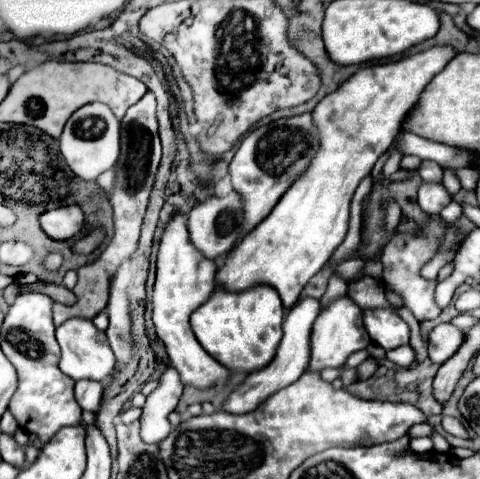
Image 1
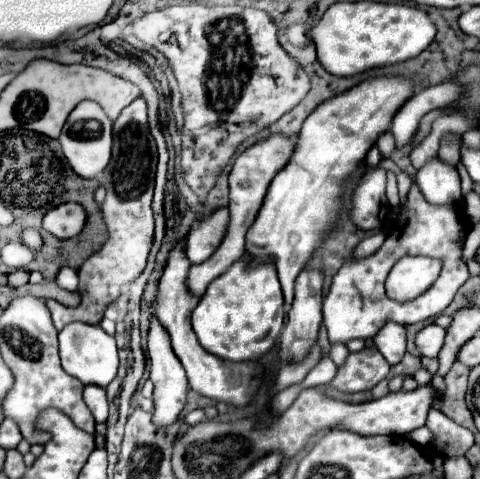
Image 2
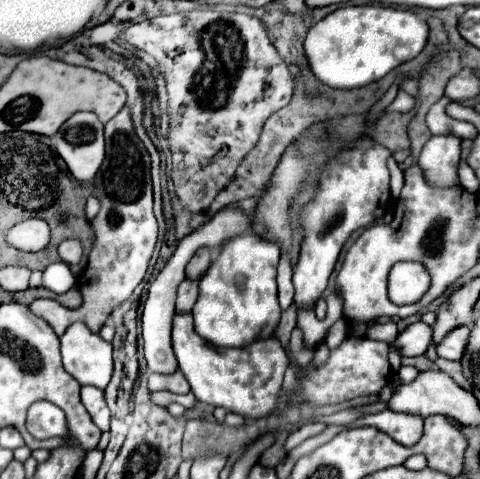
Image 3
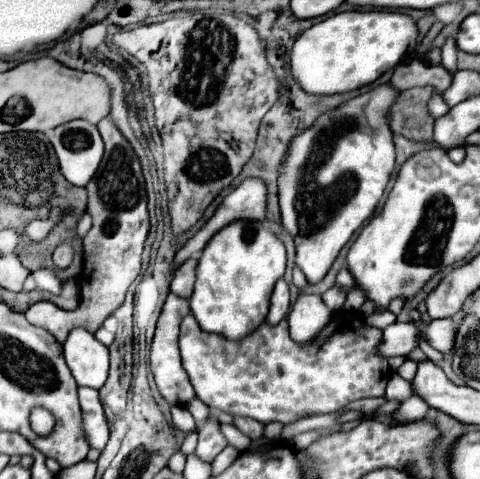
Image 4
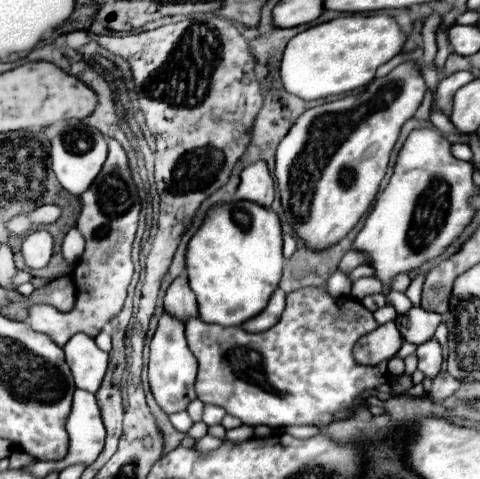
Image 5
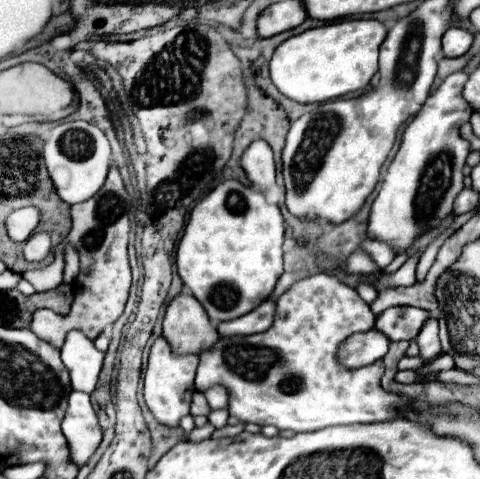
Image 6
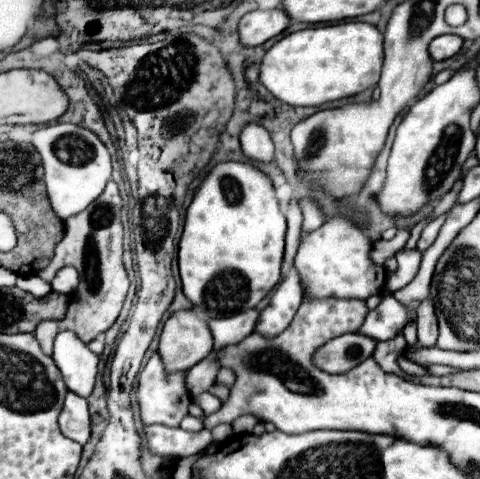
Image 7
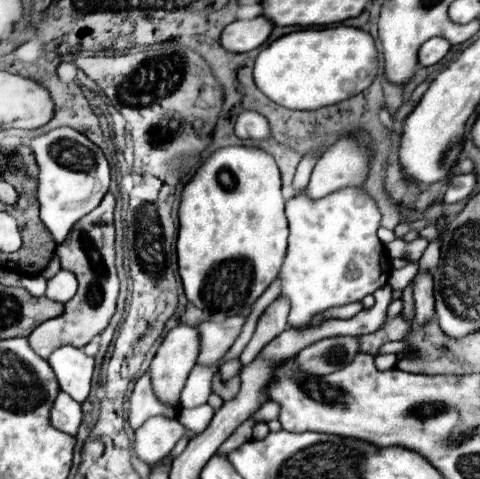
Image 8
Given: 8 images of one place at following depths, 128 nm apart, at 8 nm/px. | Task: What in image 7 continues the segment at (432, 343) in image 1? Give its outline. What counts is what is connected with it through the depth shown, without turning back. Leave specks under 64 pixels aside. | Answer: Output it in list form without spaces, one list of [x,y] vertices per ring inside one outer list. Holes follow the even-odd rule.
[[[342,334],[316,352],[314,364],[330,374],[342,374],[370,358],[376,350],[376,344],[378,342],[374,338],[364,334]]]

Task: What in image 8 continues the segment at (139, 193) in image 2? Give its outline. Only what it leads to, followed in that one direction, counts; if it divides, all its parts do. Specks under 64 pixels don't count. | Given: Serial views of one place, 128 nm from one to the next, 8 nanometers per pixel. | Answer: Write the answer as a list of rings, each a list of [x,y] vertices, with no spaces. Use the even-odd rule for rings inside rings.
[[[108,192],[100,206],[94,208],[90,214],[86,214],[82,220],[78,220],[72,226],[72,232],[68,234],[68,238],[56,248],[56,254],[60,258],[60,266],[64,270],[70,270],[76,274],[78,278],[78,292],[72,300],[68,300],[64,306],[64,314],[42,322],[38,328],[34,328],[34,332],[28,336],[32,350],[42,356],[48,358],[60,344],[72,344],[76,348],[86,346],[96,334],[100,334],[110,318],[116,312],[116,300],[118,300],[118,292],[120,292],[120,280],[116,274],[116,252],[114,252],[114,238],[116,238],[116,230],[114,230],[114,196],[112,192]]]

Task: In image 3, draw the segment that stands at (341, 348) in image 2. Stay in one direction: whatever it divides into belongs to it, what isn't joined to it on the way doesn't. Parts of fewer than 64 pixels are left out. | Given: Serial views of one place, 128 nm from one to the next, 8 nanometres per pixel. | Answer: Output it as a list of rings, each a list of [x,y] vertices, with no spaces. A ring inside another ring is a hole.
[[[340,318],[328,332],[325,343],[330,350],[337,348],[349,333],[346,320]]]

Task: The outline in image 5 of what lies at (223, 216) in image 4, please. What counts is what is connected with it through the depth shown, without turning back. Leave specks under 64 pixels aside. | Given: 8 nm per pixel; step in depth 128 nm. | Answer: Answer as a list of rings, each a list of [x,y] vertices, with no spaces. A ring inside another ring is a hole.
[[[264,164],[248,166],[240,176],[240,186],[236,190],[236,200],[256,202],[264,208],[270,208],[274,200],[274,180]]]

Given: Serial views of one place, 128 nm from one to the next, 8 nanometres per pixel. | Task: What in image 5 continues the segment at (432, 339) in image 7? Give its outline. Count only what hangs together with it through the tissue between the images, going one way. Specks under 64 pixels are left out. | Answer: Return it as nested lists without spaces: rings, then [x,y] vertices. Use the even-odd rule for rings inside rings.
[[[428,340],[428,344],[418,346],[418,370],[426,378],[436,378],[442,366],[442,350],[436,340]]]

